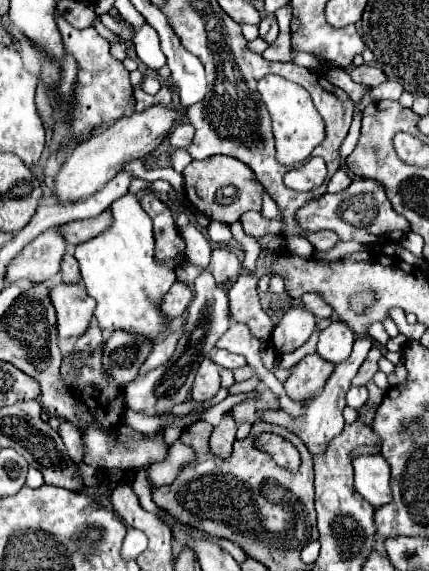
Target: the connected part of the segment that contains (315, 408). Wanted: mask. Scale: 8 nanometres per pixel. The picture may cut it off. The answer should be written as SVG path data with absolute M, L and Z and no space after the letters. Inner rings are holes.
M359 336L359 338L355 340L351 356L349 356L345 362L341 362L341 364L335 366L333 378L329 378L329 382L325 384L325 390L323 390L313 402L309 402L307 412L305 412L305 416L301 416L299 424L293 424L293 418L289 418L289 416L283 414L283 412L265 412L265 414L261 414L263 420L265 420L265 422L271 422L271 424L277 424L277 426L283 426L283 428L295 432L297 436L301 436L303 442L305 442L305 446L311 450L313 456L323 454L323 452L325 452L325 446L329 444L329 440L335 438L337 434L341 434L341 430L343 430L343 426L345 426L343 408L345 408L345 394L347 394L349 388L351 388L351 382L349 382L349 380L353 380L353 376L357 374L359 366L361 366L363 360L367 358L367 352L369 352L371 346L373 346L373 344L371 344L371 338L369 338L369 336Z

